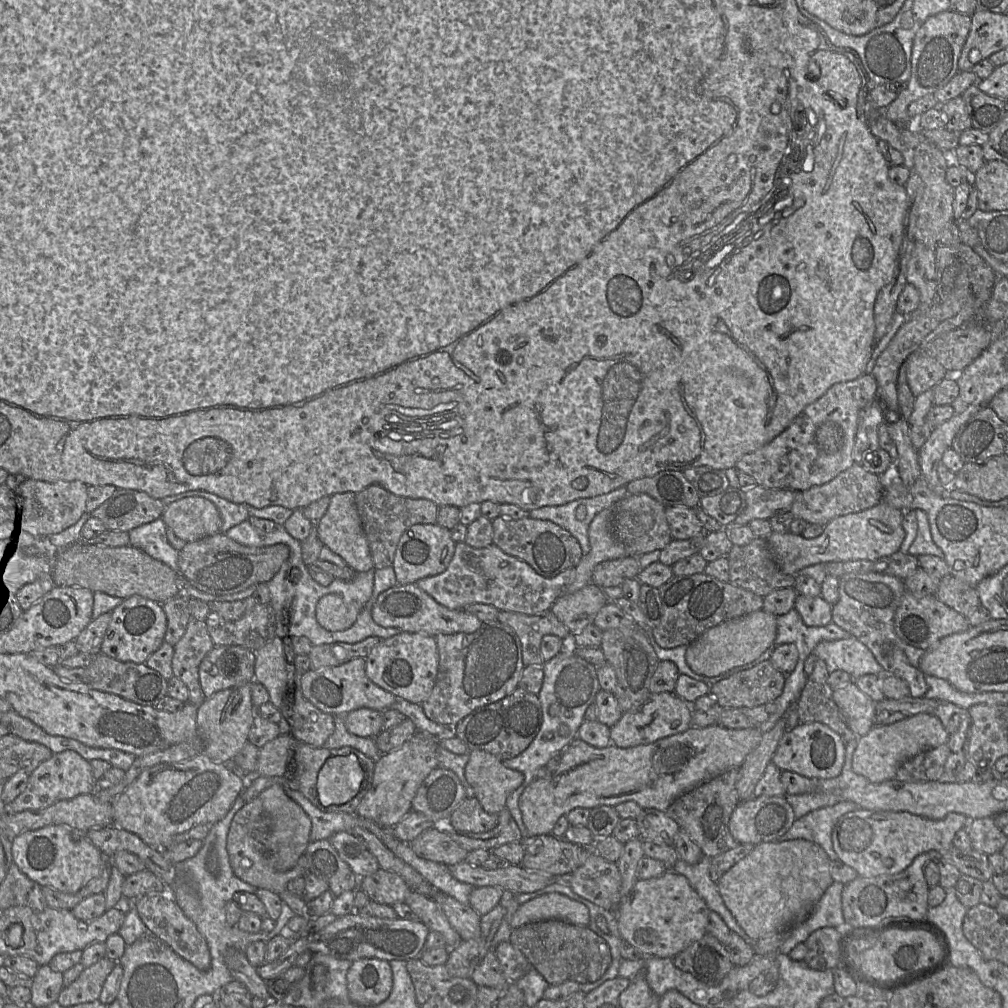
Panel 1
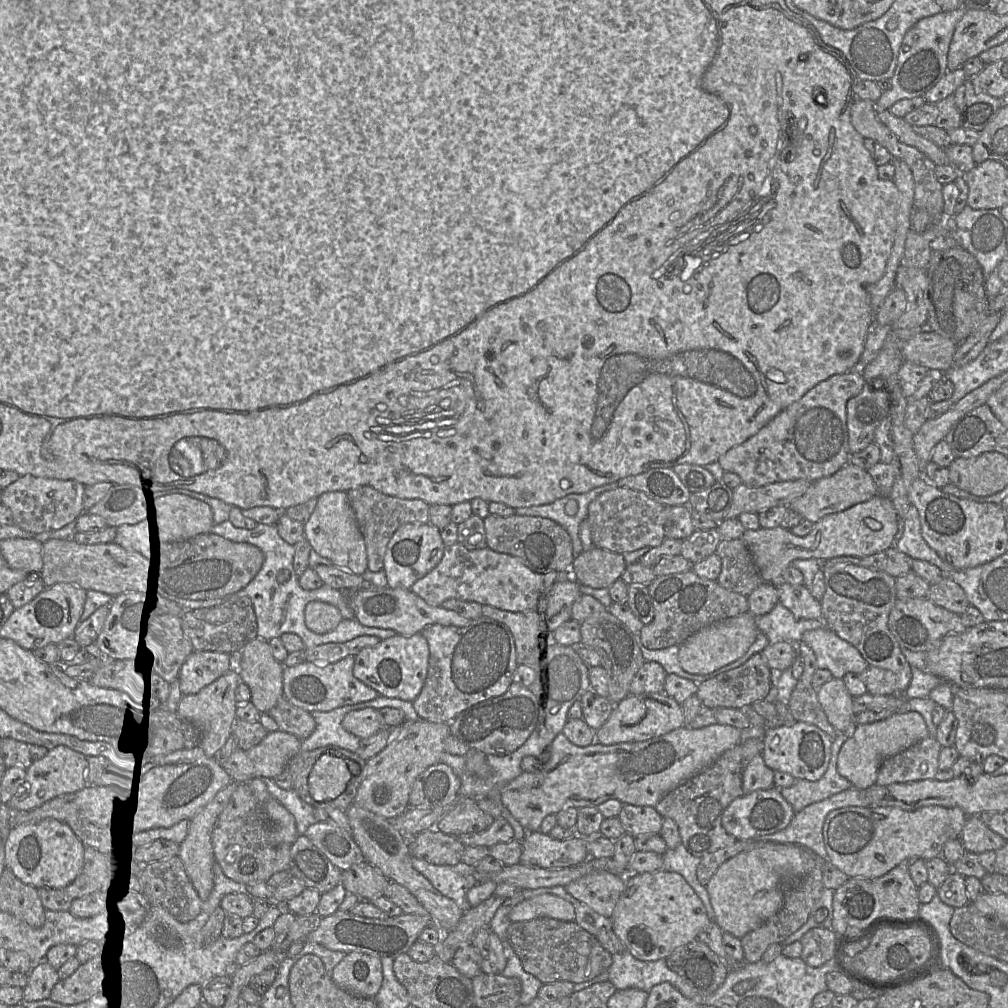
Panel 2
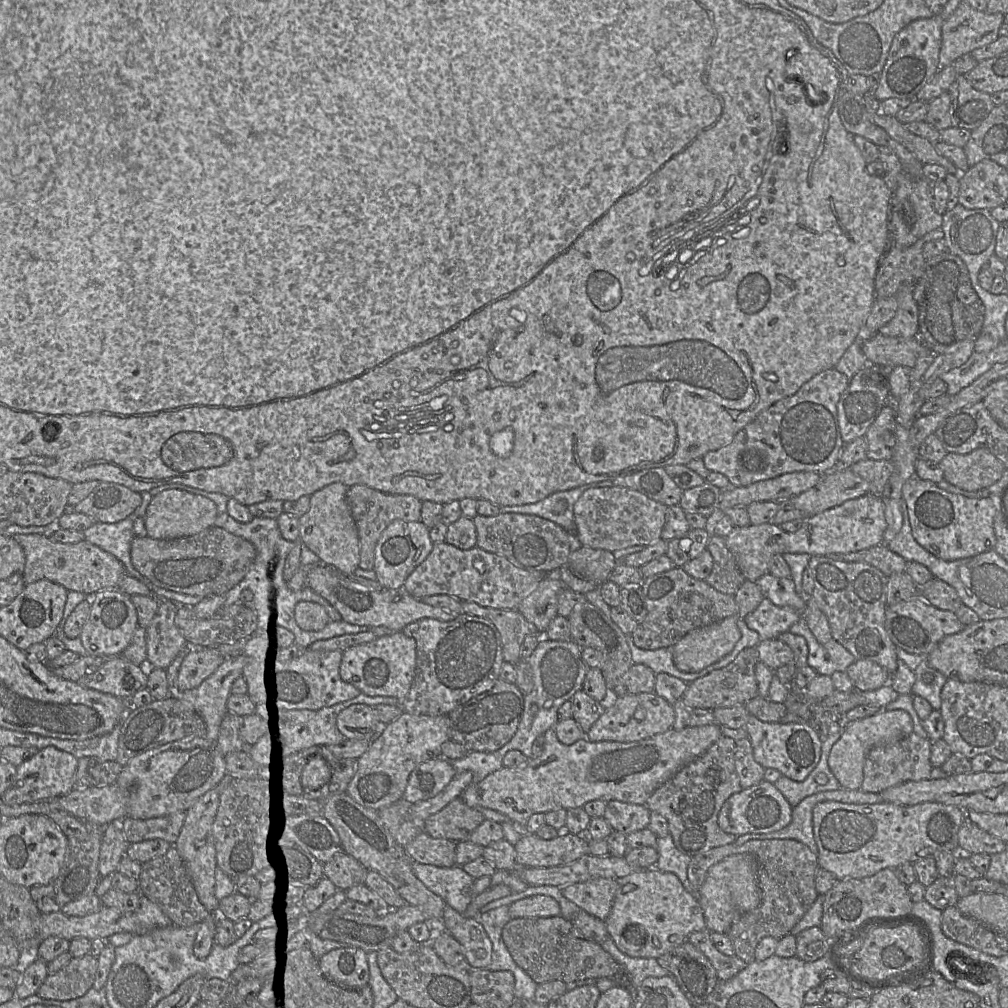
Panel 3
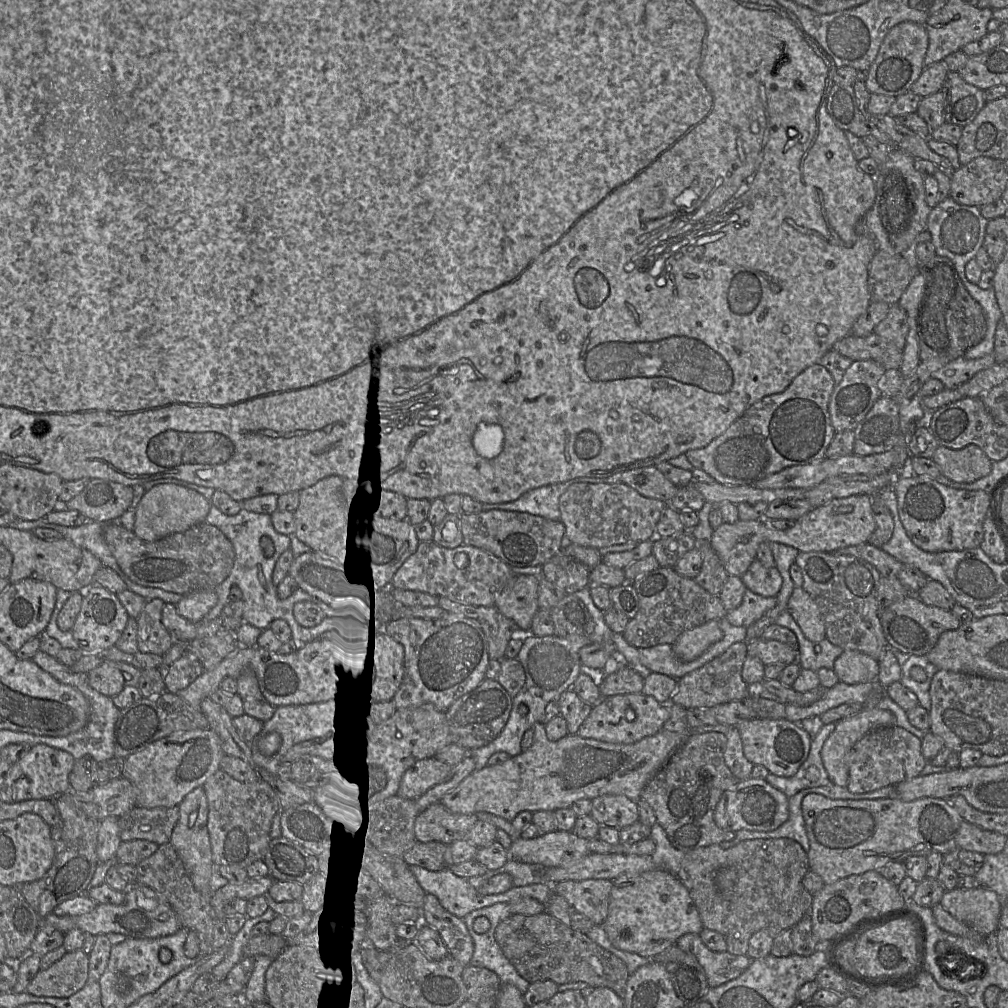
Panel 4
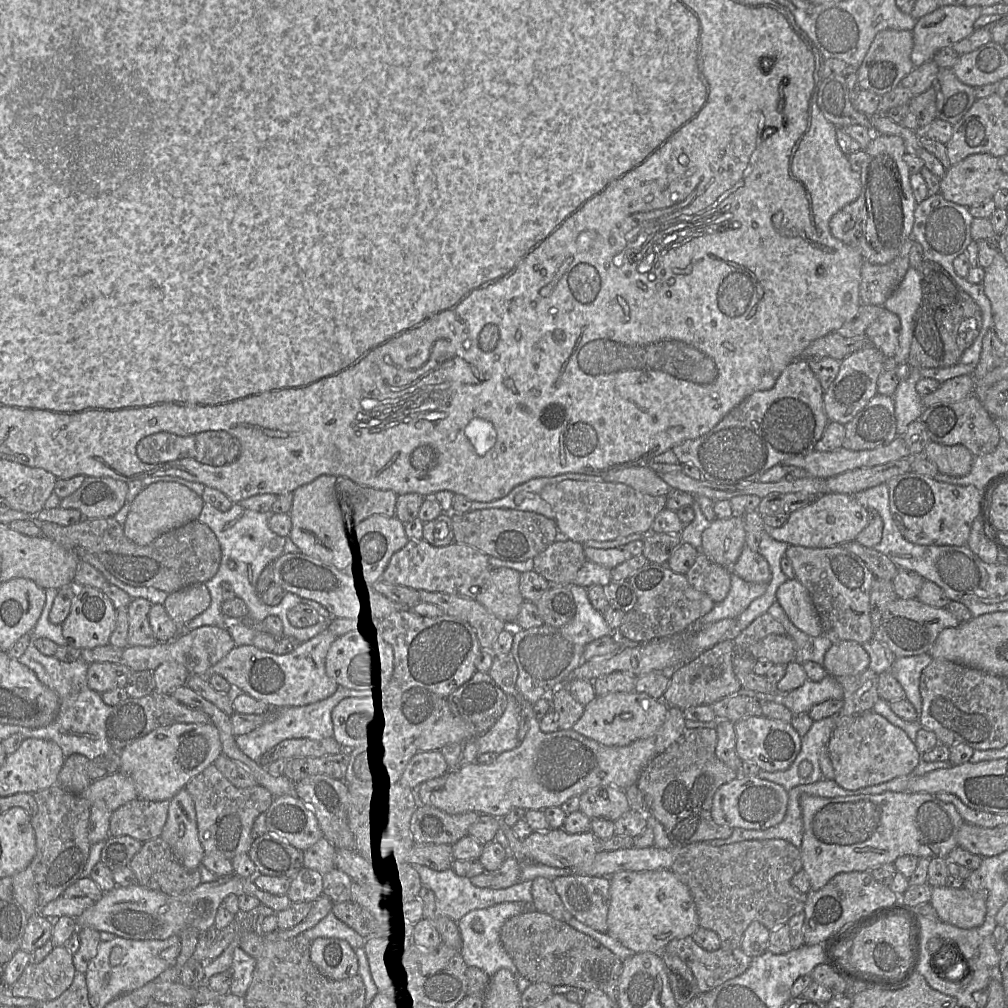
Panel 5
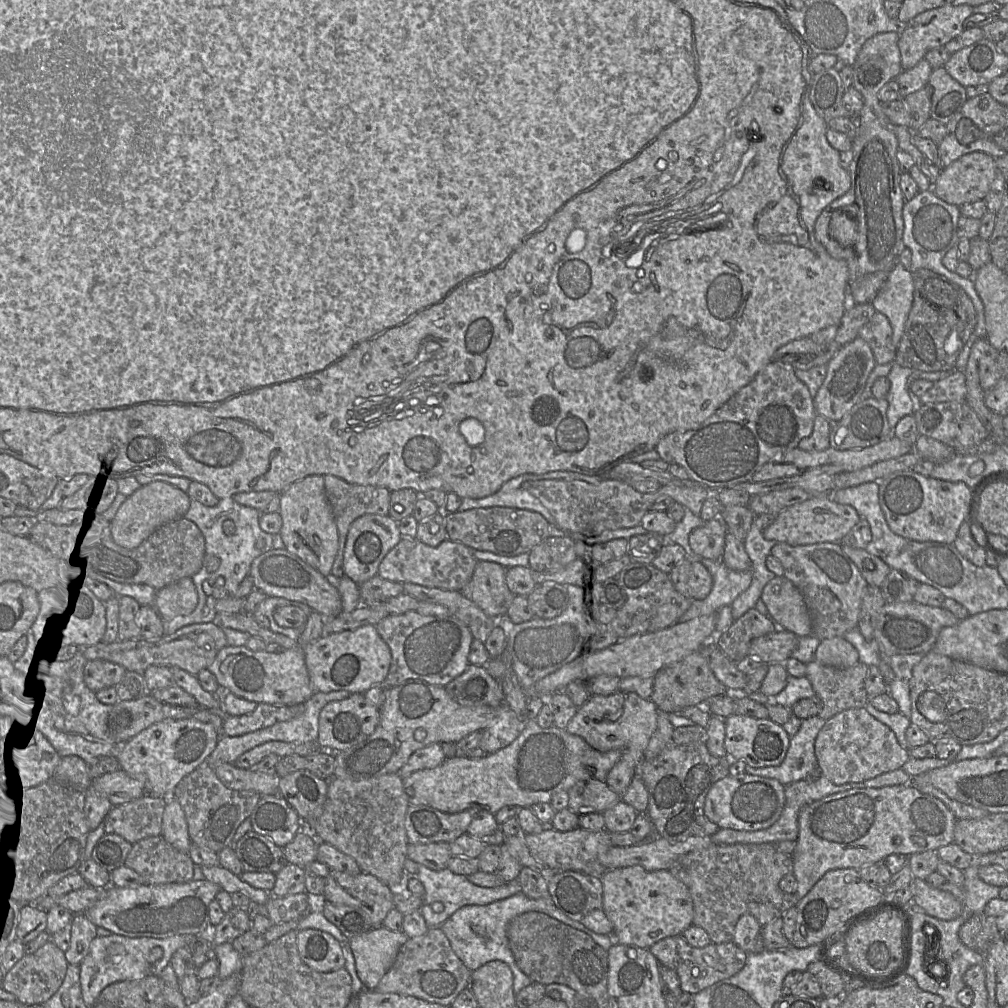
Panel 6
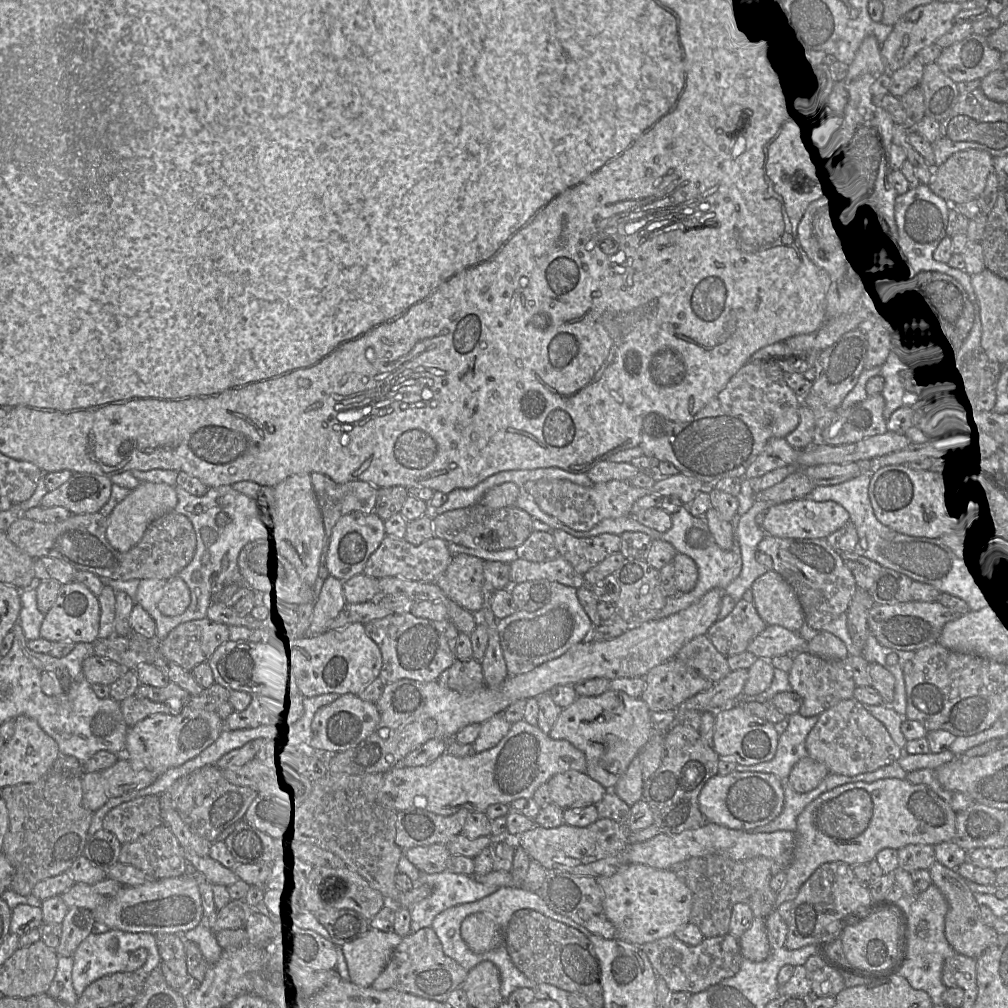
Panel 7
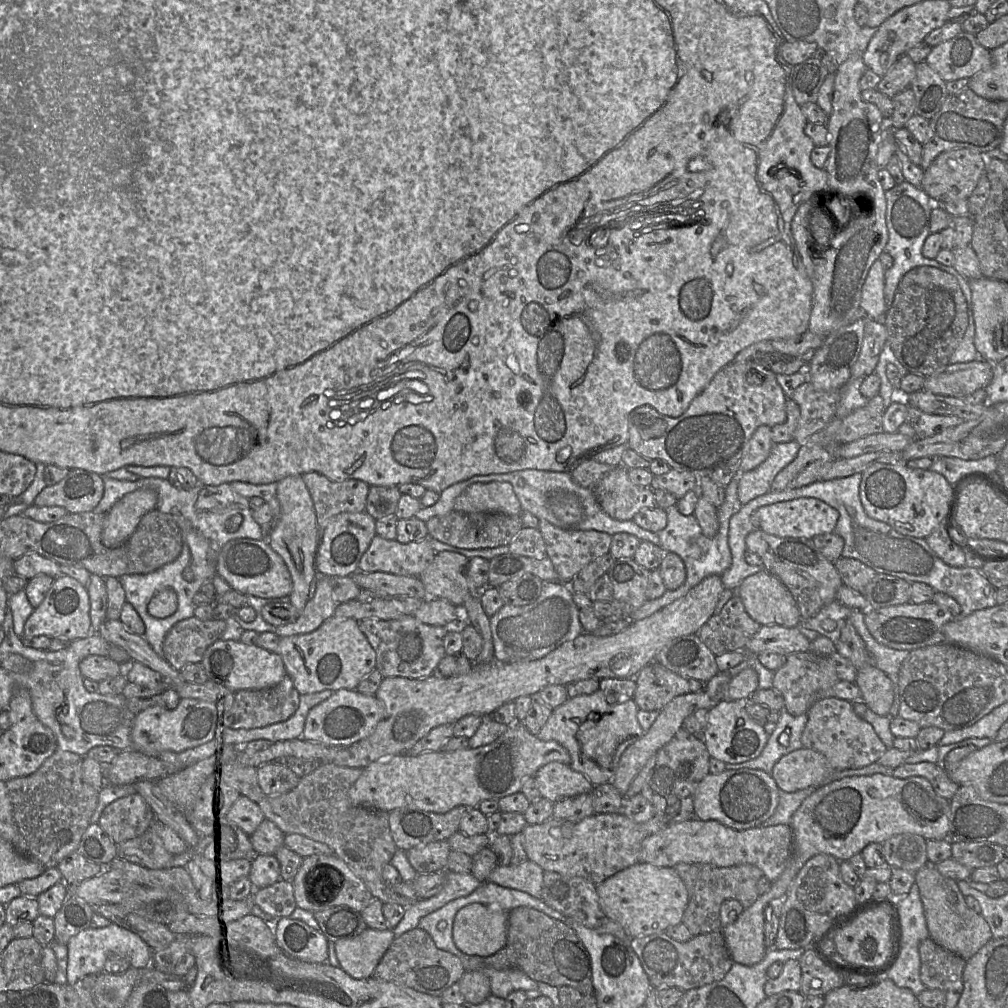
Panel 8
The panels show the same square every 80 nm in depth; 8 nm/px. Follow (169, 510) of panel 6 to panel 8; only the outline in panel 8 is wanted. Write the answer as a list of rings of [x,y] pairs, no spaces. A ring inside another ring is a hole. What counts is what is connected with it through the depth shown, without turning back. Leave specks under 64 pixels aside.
[[[138,489],[124,495],[106,514],[102,543],[109,548],[121,546],[133,534],[141,518],[157,509],[157,502],[157,494],[151,489]]]

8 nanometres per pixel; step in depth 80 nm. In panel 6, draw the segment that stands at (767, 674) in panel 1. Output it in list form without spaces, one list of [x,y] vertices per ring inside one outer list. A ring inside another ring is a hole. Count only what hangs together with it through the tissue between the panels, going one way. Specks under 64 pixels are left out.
[[[709,645],[675,662],[654,675],[654,688],[650,700],[661,713],[677,714],[687,707],[703,706],[713,697],[724,695],[728,689],[715,677],[709,665]]]

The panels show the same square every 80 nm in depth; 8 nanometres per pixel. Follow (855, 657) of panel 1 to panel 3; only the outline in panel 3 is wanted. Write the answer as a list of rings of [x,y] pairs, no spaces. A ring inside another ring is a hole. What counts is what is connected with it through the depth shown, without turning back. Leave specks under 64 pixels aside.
[[[804,620],[793,624],[789,631],[805,639],[809,650],[807,665],[819,675],[845,672],[856,661],[853,654],[834,639],[825,644],[819,643]]]

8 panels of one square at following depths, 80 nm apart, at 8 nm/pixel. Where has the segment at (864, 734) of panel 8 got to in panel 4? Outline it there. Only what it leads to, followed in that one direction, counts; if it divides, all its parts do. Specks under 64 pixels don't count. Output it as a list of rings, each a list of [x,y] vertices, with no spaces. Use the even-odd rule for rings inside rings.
[[[899,726],[882,727],[870,731],[847,753],[849,781],[846,789],[852,793],[871,792],[920,776],[928,763],[921,746],[920,738]]]

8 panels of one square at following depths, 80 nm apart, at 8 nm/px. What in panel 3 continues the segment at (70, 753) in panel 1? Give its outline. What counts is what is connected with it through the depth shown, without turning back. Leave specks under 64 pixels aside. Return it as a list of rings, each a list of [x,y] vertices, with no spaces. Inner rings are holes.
[[[54,747],[40,749],[35,755],[16,767],[16,774],[10,787],[3,793],[4,804],[13,806],[35,803],[66,795],[75,789],[78,759],[70,753]]]

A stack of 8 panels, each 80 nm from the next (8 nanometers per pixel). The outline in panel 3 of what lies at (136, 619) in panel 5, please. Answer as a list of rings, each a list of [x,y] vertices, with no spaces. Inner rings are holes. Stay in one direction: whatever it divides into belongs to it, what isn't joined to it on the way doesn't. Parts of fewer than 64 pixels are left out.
[[[158,600],[158,609],[145,628],[148,668],[166,669],[188,647],[175,625],[178,606],[167,600]]]

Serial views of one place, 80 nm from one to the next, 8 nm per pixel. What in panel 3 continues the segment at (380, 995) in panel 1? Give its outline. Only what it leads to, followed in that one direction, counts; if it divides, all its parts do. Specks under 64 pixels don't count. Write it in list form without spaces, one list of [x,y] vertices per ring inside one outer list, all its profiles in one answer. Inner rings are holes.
[[[333,949],[319,959],[319,965],[324,976],[339,986],[358,989],[369,984],[367,953],[361,949]]]

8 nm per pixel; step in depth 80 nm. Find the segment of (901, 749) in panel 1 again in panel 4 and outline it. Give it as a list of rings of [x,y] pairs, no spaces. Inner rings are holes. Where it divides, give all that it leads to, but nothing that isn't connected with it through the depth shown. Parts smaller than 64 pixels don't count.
[[[865,709],[840,720],[821,749],[823,765],[834,785],[846,787],[849,781],[847,753],[854,744],[872,730],[897,726],[896,717],[887,710]]]

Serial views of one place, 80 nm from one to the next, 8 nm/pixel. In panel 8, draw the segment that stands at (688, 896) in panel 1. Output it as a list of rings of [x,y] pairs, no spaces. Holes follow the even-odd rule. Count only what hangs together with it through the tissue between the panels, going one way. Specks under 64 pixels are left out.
[[[637,863],[627,867],[596,885],[599,905],[604,914],[622,926],[629,938],[643,937],[665,932],[668,927],[682,922],[688,905],[688,892],[684,882],[673,868],[657,867],[649,863]]]

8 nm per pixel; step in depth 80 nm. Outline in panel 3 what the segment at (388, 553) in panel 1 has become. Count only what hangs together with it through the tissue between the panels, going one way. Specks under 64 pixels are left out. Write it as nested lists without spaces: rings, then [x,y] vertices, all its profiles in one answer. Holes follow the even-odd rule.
[[[356,484],[348,487],[346,500],[351,510],[359,538],[359,567],[372,570],[375,561],[375,548],[377,542],[394,520],[421,521],[422,502],[414,496],[405,494],[389,494],[370,488],[366,485]]]

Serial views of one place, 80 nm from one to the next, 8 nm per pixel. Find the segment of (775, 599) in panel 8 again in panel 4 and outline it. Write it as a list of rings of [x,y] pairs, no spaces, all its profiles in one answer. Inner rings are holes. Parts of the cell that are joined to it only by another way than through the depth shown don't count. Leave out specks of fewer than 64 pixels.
[[[795,587],[787,602],[786,610],[801,628],[805,637],[818,643],[826,639],[823,616],[818,605],[802,588]]]

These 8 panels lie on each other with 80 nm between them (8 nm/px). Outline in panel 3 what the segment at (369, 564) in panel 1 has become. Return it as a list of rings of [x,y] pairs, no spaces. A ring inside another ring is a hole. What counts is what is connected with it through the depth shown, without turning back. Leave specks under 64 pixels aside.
[[[337,482],[313,493],[308,511],[299,518],[299,537],[324,565],[351,575],[359,567],[360,553],[357,528],[346,500],[347,489],[347,486]]]

